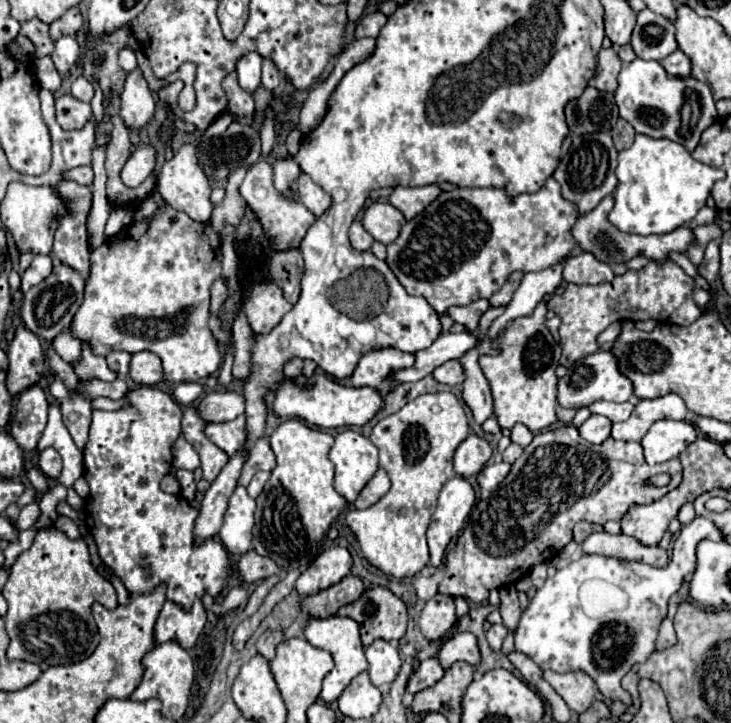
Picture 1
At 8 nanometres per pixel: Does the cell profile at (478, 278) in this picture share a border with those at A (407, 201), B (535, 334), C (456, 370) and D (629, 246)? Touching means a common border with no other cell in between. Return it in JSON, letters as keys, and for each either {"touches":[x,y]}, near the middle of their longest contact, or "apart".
{"A":{"touches":[424,208]},"B":"apart","C":"apart","D":{"touches":[572,232]}}

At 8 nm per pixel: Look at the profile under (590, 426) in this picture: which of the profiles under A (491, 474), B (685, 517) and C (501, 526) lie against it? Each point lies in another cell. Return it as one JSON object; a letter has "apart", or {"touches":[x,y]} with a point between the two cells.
{"A":"apart","B":"apart","C":{"touches":[586,439]}}

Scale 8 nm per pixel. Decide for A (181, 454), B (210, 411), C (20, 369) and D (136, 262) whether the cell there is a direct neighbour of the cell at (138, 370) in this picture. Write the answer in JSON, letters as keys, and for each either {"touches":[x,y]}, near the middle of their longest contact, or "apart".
{"A":"apart","B":"apart","C":"apart","D":{"touches":[158,357]}}

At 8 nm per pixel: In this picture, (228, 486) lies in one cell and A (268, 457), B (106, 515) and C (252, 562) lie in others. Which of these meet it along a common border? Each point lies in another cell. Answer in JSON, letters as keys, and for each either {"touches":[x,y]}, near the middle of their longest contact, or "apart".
{"A":{"touches":[241,469]},"B":{"touches":[193,533]},"C":"apart"}

